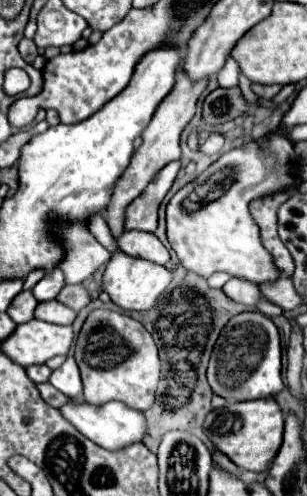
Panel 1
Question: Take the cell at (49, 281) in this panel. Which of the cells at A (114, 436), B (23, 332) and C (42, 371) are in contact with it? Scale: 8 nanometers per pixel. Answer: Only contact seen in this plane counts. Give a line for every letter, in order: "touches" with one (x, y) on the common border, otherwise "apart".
A: apart
B: apart
C: apart

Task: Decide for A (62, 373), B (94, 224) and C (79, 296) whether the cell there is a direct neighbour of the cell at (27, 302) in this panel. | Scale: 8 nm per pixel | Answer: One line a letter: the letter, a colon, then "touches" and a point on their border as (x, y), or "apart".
A: apart
B: apart
C: apart

